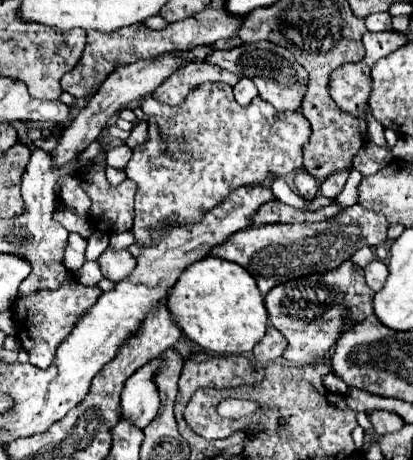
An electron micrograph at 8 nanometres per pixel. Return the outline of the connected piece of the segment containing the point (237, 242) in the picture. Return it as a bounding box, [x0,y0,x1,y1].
[210,204,388,296]

